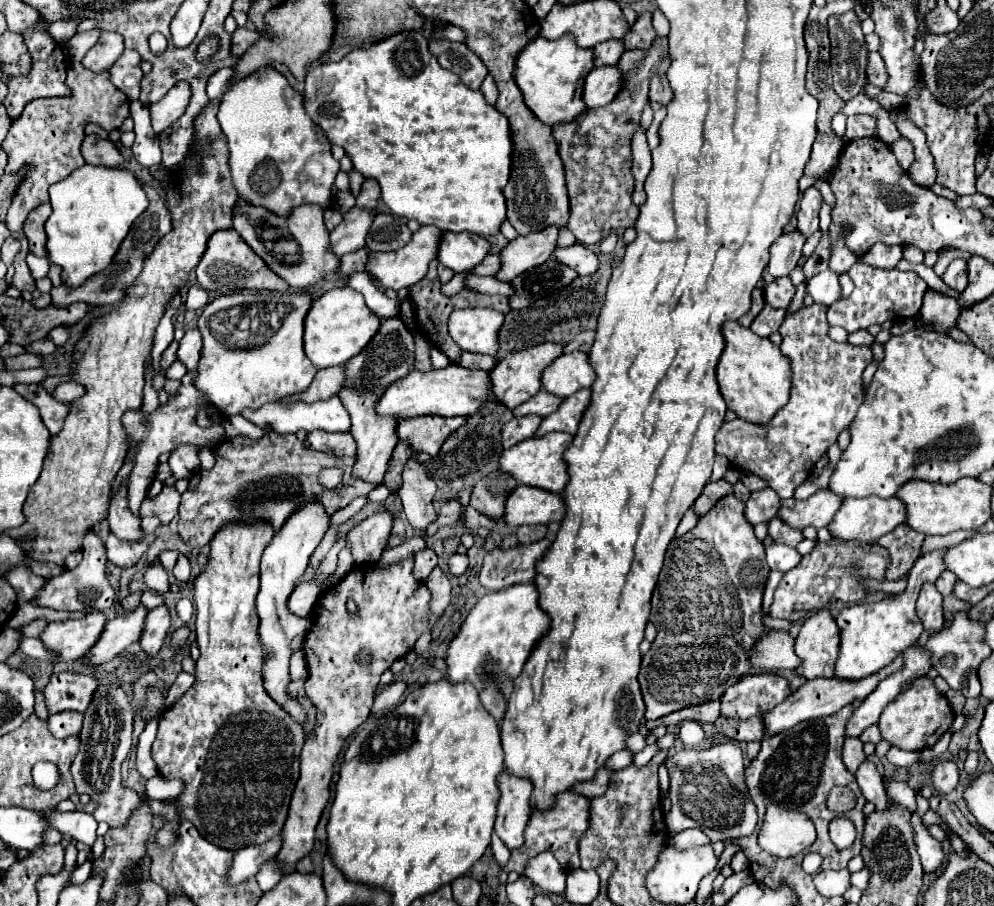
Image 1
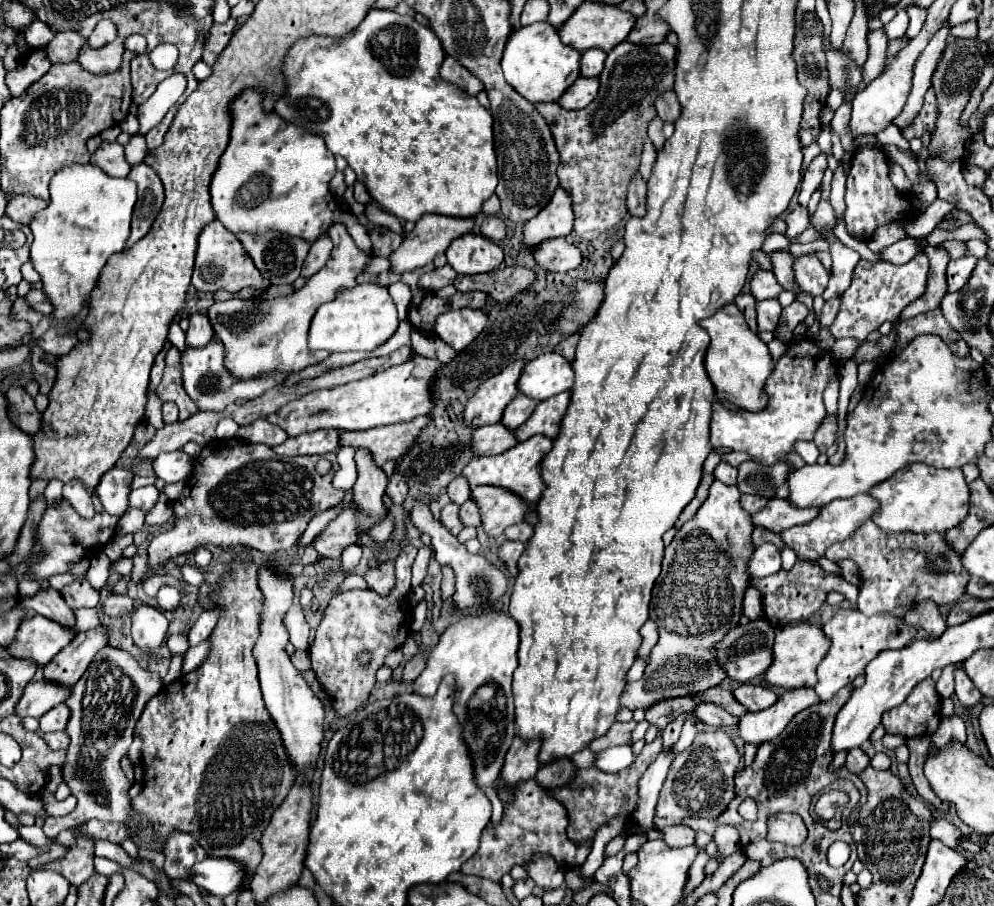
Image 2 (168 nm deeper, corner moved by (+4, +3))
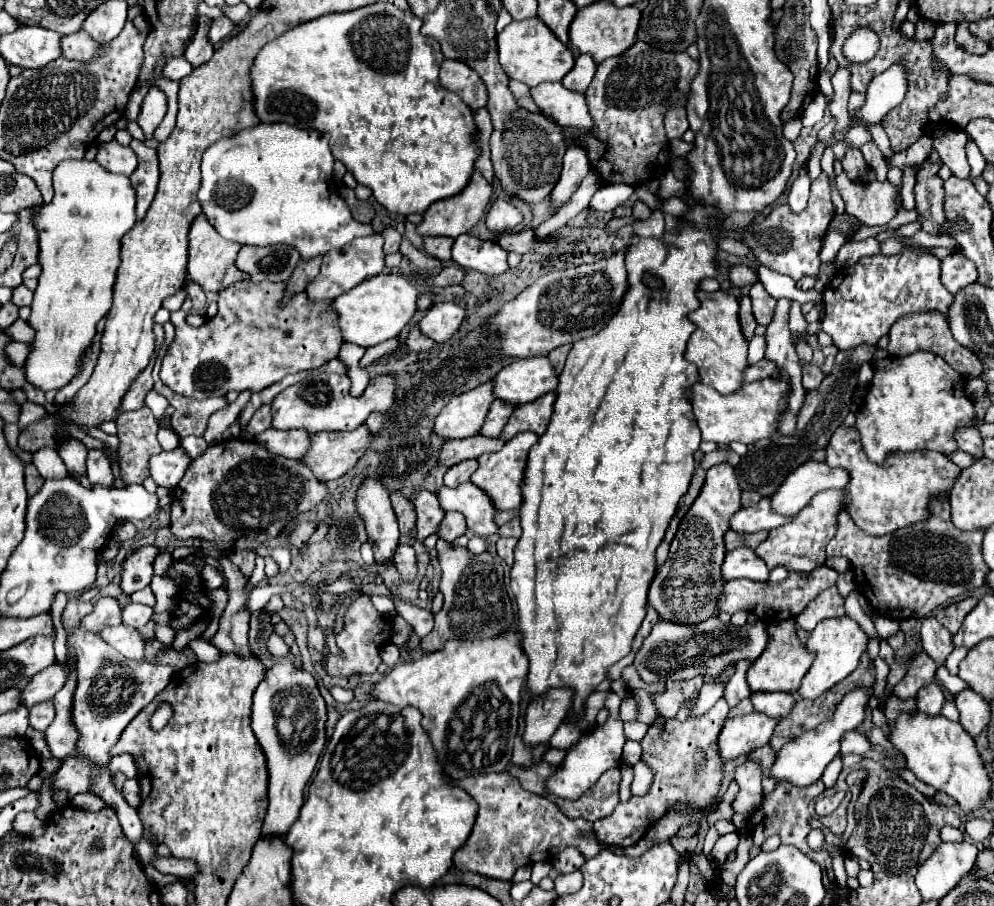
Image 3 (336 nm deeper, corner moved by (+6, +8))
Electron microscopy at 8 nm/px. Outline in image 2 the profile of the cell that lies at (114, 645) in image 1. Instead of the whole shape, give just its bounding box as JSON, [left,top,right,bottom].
[44,625,110,687]

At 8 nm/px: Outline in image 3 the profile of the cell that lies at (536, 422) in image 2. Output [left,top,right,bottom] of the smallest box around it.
[500,392,556,440]

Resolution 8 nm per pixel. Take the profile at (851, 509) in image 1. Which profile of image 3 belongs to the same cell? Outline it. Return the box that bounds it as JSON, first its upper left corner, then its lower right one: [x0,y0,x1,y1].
[756,490,846,572]

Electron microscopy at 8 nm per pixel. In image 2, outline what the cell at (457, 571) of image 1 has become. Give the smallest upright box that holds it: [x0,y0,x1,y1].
[441,567,455,601]

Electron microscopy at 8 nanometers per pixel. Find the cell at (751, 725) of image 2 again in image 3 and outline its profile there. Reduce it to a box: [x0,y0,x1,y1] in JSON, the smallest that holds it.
[718,712,778,762]

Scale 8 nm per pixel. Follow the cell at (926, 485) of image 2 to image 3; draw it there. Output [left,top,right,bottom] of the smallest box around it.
[826,428,960,536]

